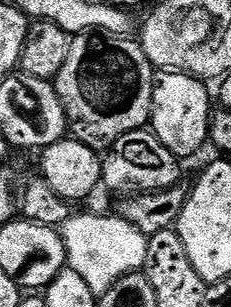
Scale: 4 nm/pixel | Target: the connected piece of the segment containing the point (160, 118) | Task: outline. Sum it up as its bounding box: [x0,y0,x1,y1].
[149,71,213,161]

